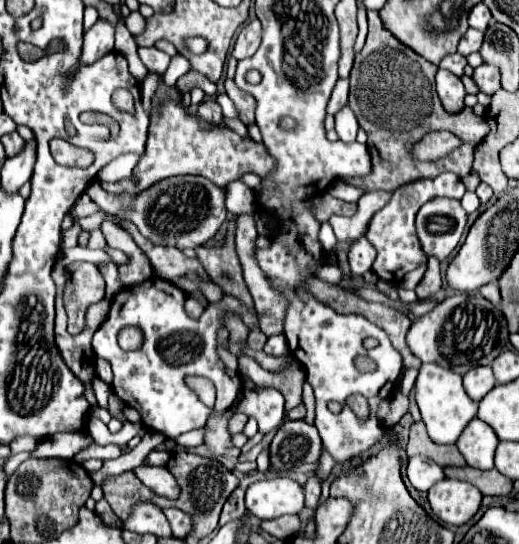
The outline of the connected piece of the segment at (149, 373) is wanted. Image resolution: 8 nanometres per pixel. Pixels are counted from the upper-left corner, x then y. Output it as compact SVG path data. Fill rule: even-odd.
M149 278L147 282L143 284L137 284L137 286L129 286L125 290L121 290L113 302L111 302L111 312L109 312L109 318L101 324L101 328L97 330L97 334L93 336L93 352L105 360L111 362L113 366L113 392L129 406L137 406L141 408L141 418L143 418L143 424L151 430L157 430L161 434L165 434L167 438L175 438L183 432L189 432L189 430L197 430L197 428L203 428L211 410L199 402L199 396L185 384L185 376L189 374L195 374L195 376L203 376L207 380L211 380L215 384L215 390L217 390L217 412L223 412L223 410L229 410L233 406L233 402L237 400L241 388L243 388L243 382L241 378L237 376L237 372L231 372L225 362L221 360L221 356L217 354L217 348L219 348L219 330L223 328L223 316L239 316L243 320L243 324L247 326L247 332L259 328L259 316L257 316L257 310L253 306L245 306L239 298L235 296L229 296L225 294L217 304L209 304L205 308L205 314L199 318L199 320L191 320L185 310L183 310L183 302L185 302L185 292L179 290L175 284L171 282L165 282L161 278ZM123 326L137 326L143 330L145 334L145 342L139 350L135 352L125 352L119 348L117 344L117 332L123 328Z

